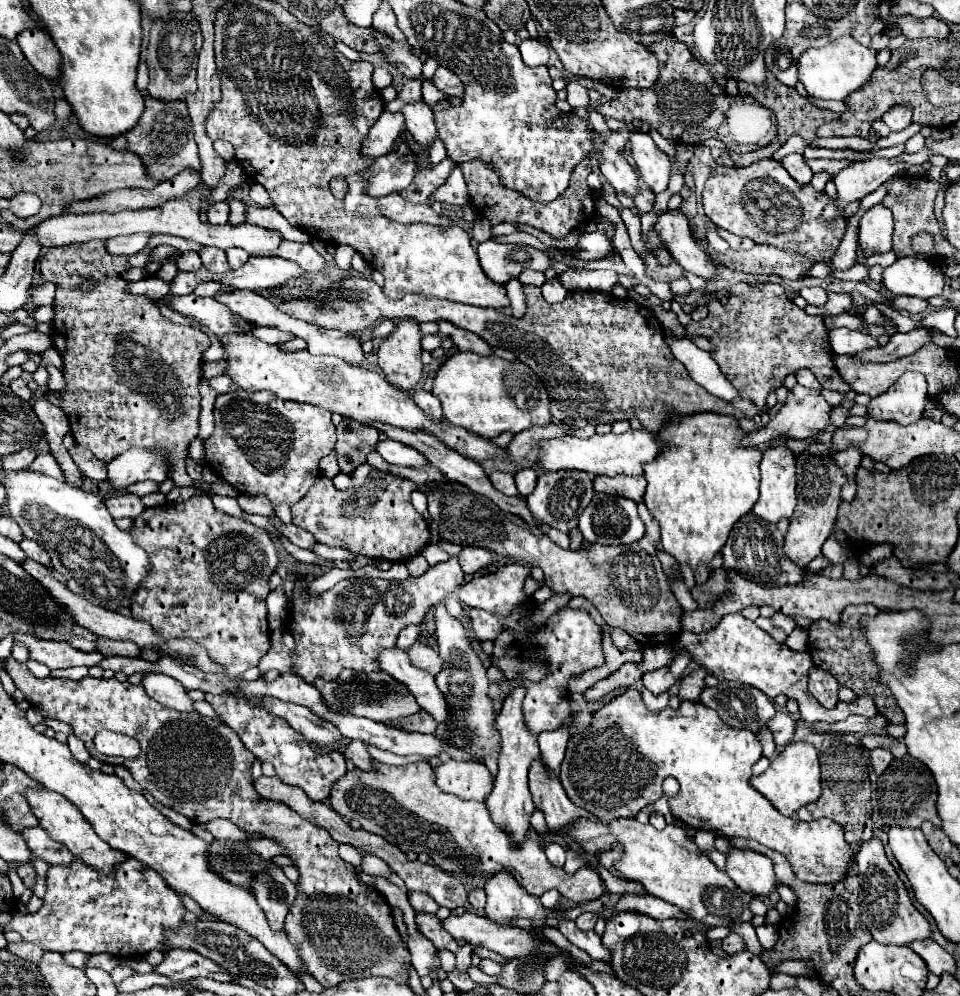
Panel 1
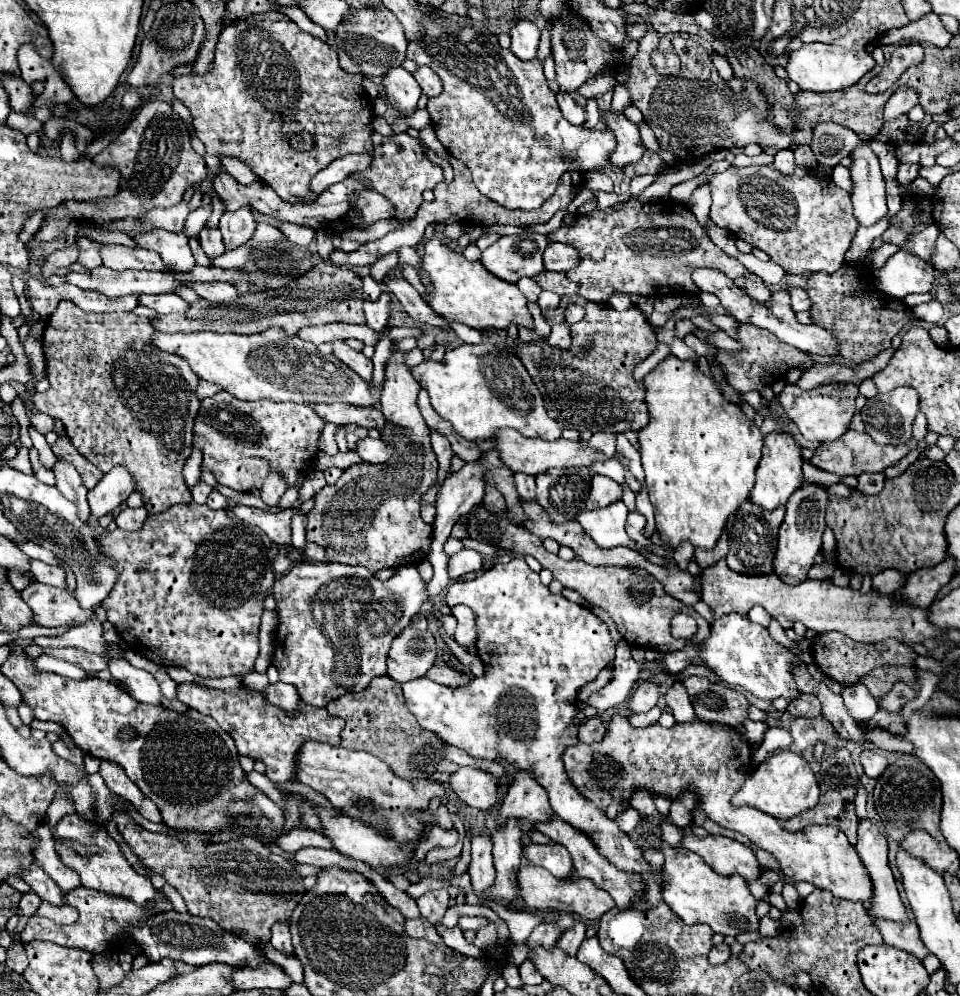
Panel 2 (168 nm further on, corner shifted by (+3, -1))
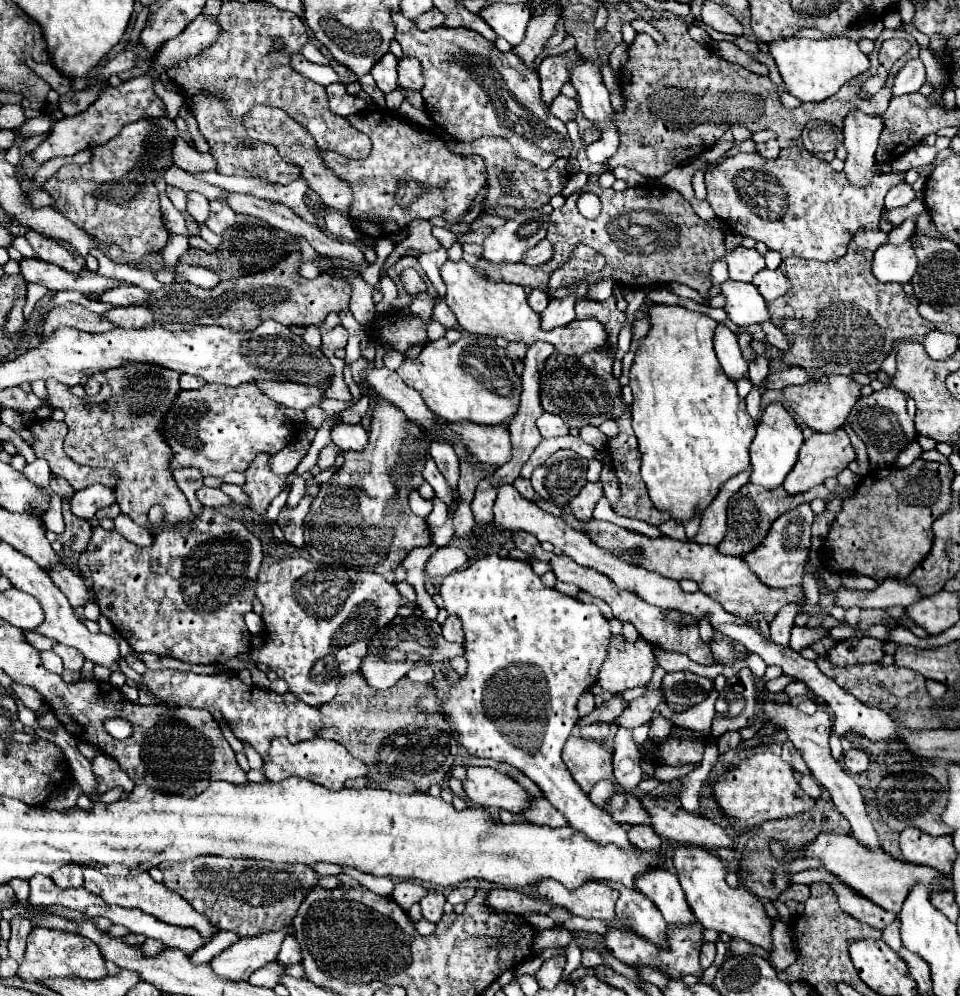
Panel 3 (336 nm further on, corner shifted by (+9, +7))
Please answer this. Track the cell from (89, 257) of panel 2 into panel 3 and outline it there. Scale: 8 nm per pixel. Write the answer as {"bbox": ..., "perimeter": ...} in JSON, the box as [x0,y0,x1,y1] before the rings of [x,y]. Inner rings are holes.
{"bbox":[26,231,86,273],"perimeter":[[[26,231],[26,239],[30,241],[30,245],[34,247],[34,251],[38,253],[38,257],[42,261],[48,261],[52,265],[60,265],[64,269],[70,269],[72,273],[80,271],[86,265],[82,255],[78,255],[74,251],[68,251],[58,241],[50,239],[50,237],[46,237],[38,231]]]}

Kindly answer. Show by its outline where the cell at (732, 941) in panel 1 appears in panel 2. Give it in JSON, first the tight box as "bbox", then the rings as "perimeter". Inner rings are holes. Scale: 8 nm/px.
{"bbox":[708,943,730,965],"perimeter":[[[726,943],[712,947],[712,951],[708,953],[708,961],[710,961],[712,965],[722,965],[722,963],[726,963],[728,959],[730,959],[730,947],[728,947]]]}

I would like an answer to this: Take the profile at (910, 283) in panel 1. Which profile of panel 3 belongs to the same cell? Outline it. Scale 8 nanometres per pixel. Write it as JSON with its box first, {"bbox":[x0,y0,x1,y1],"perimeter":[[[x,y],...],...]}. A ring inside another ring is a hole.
{"bbox":[872,239,918,283],"perimeter":[[[906,239],[902,245],[880,245],[874,251],[872,273],[882,283],[910,283],[918,267],[918,259],[912,247],[912,239]]]}

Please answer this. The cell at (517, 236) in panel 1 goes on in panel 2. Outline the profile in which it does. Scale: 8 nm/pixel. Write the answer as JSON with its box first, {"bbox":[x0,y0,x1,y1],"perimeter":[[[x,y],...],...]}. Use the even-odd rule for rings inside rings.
{"bbox":[544,243,578,271],"perimeter":[[[550,243],[544,251],[544,265],[548,271],[568,271],[578,265],[578,251],[572,245]]]}

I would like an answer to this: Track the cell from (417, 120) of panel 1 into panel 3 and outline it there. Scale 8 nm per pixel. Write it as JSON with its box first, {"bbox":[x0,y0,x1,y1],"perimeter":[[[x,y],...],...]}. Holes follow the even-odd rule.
{"bbox":[370,53,398,93],"perimeter":[[[386,53],[380,59],[380,65],[370,73],[382,93],[390,93],[398,89],[398,59],[392,53]]]}

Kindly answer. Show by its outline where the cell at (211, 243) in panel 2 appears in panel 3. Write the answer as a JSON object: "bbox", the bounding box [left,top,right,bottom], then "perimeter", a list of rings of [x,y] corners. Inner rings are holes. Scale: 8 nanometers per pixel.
{"bbox":[186,193,210,225],"perimeter":[[[186,193],[186,197],[188,197],[188,213],[200,223],[200,225],[204,225],[206,223],[206,219],[208,219],[208,213],[210,213],[210,203],[208,203],[208,199],[204,197],[204,195],[200,195],[200,193]]]}

